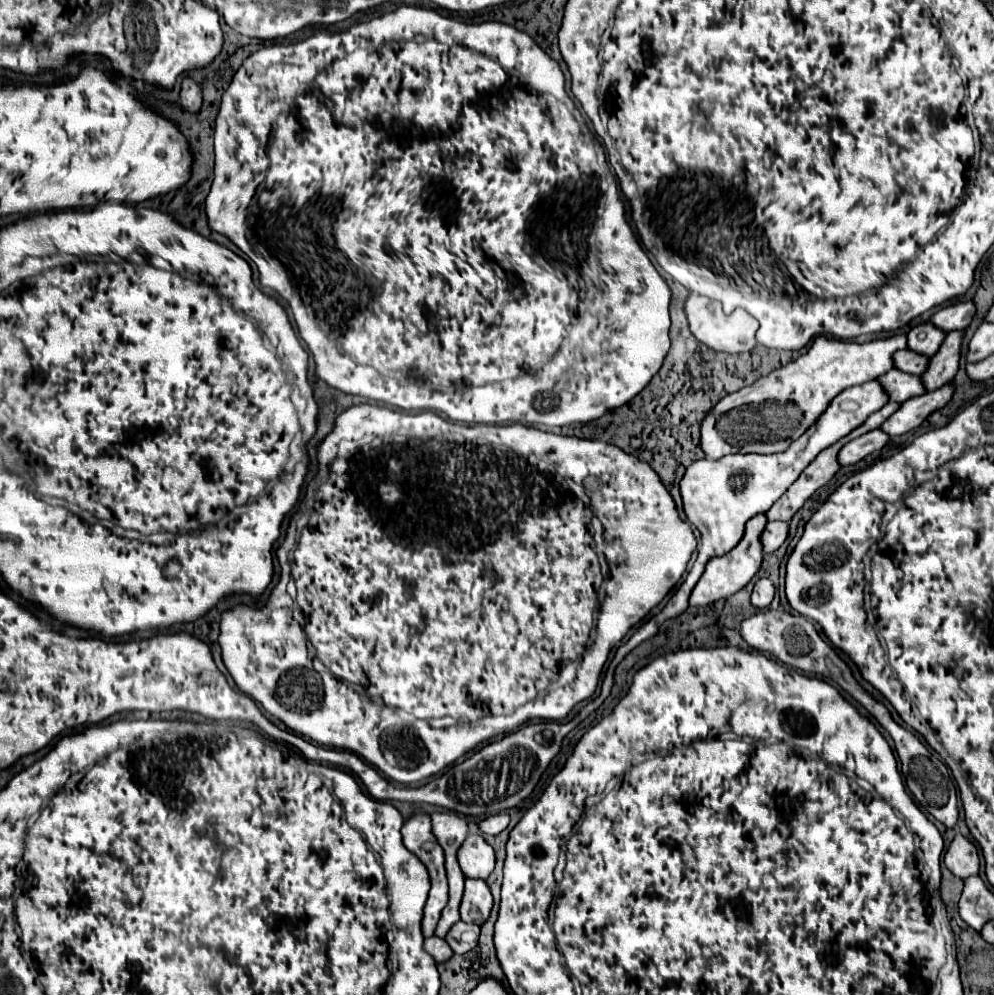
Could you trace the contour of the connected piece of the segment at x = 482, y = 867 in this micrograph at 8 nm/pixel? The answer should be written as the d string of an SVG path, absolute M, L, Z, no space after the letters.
M469 835L463 841L457 859L465 877L471 879L487 879L495 867L495 851L481 835Z

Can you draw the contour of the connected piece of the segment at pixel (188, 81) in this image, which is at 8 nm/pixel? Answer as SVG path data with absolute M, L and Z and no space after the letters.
M185 77L183 79L183 87L181 87L181 105L183 109L197 113L201 107L201 87L195 79Z

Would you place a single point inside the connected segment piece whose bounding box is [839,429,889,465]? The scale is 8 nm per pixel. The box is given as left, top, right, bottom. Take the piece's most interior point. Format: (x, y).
(859, 448)

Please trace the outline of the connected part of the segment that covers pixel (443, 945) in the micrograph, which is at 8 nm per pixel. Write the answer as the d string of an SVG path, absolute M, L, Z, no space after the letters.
M437 935L425 939L425 951L427 951L429 955L433 955L433 959L435 959L437 963L443 963L443 961L447 961L447 959L453 955L453 949L449 947L449 943L447 943L445 939L437 937Z

